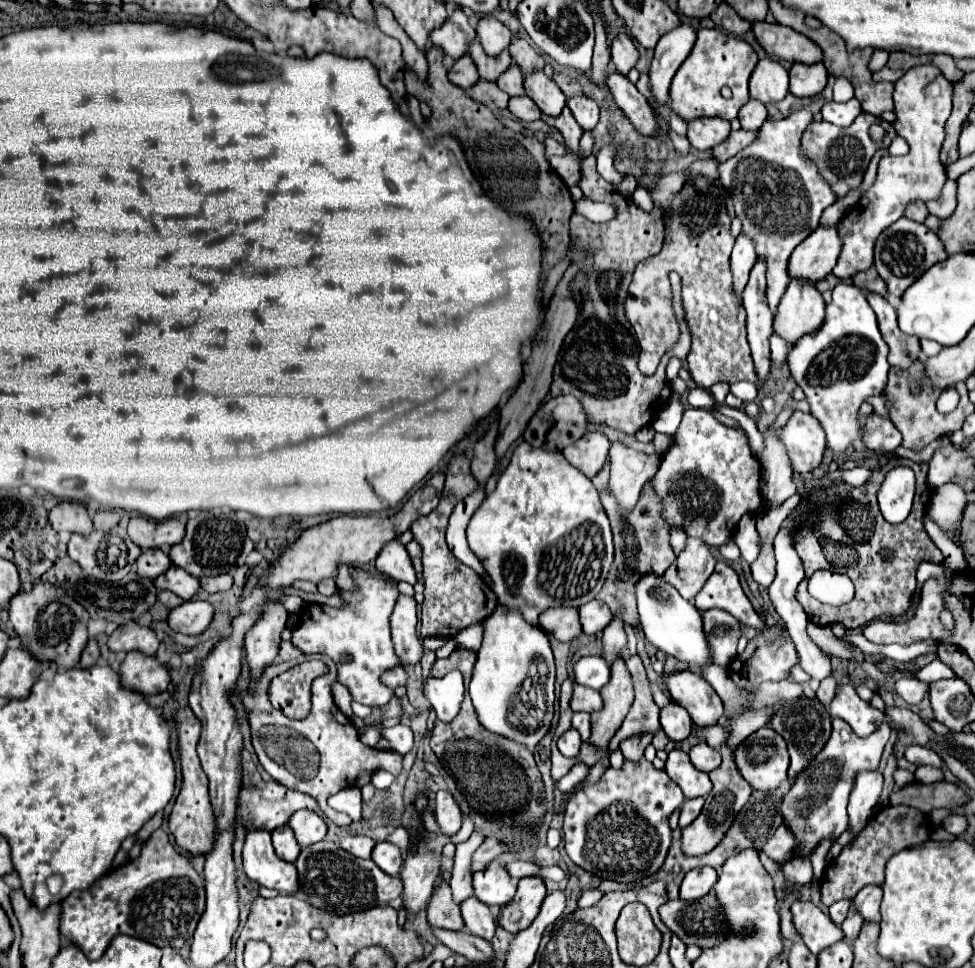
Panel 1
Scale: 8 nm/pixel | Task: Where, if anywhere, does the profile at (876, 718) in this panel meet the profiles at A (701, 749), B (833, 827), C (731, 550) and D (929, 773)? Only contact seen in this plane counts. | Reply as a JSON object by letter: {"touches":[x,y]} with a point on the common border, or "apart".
{"A":"apart","B":{"touches":[852,728]},"C":"apart","D":"apart"}

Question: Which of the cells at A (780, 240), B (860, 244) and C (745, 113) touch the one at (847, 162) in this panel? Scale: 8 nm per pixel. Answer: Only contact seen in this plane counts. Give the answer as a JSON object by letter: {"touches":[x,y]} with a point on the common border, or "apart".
{"A":{"touches":[815,163]},"B":{"touches":[895,128]},"C":"apart"}

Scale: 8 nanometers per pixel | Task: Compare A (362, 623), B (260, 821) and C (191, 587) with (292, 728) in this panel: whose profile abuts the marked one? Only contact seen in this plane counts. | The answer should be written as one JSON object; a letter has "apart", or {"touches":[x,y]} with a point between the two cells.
{"A":{"touches":[335,666]},"B":{"touches":[300,792]},"C":"apart"}

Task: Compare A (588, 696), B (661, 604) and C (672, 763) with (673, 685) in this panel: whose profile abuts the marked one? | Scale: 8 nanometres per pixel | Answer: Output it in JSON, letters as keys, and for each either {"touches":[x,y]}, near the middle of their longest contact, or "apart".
{"A":"apart","B":{"touches":[696,672]},"C":"apart"}

